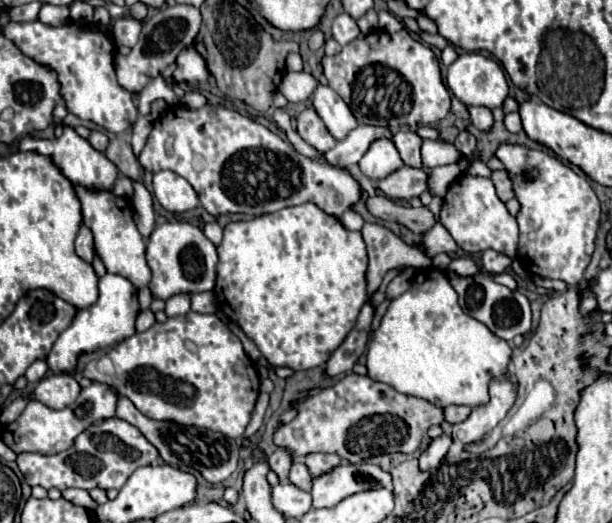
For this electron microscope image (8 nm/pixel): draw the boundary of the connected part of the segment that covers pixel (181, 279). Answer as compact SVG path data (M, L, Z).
M166 222L162 226L156 226L154 232L148 236L146 260L152 270L150 290L154 298L166 300L180 292L194 294L194 292L204 292L214 288L216 264L218 264L216 246L194 224Z

